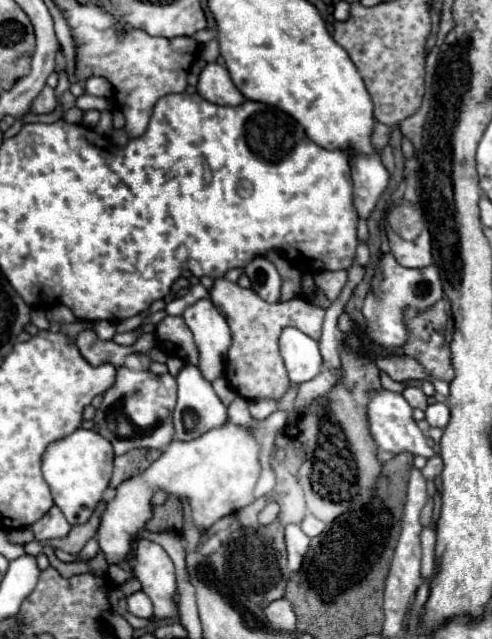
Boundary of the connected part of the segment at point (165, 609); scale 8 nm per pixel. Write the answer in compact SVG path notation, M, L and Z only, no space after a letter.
M142 539L136 549L136 565L134 575L142 583L142 591L154 603L154 623L176 619L178 607L174 603L176 591L176 575L174 565L166 551L158 543L150 543Z

